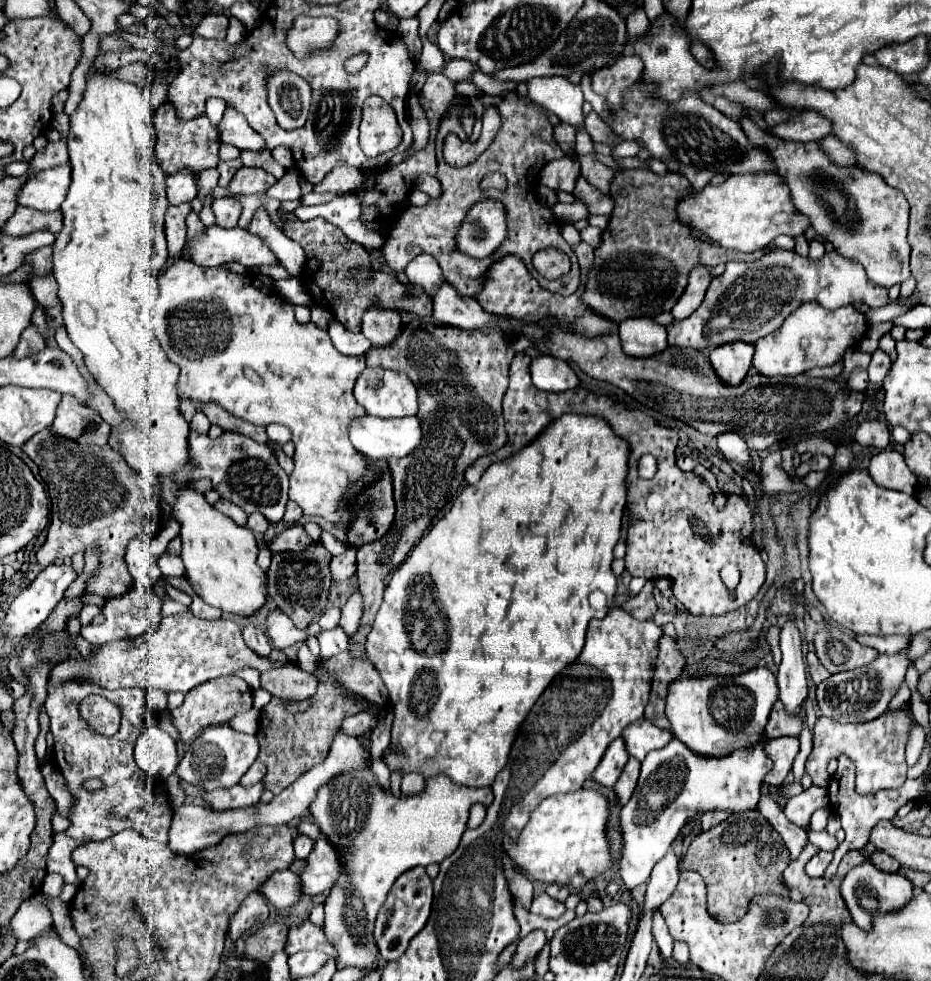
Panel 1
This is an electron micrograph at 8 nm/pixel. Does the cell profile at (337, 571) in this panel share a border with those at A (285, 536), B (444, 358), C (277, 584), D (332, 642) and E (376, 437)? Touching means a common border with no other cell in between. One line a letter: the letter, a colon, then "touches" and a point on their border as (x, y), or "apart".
A: apart
B: touches (355, 559)
C: touches (330, 571)
D: apart
E: apart

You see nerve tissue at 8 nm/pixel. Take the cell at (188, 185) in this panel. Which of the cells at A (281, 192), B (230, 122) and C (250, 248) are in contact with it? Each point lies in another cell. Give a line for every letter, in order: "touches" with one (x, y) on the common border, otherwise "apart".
A: apart
B: apart
C: apart

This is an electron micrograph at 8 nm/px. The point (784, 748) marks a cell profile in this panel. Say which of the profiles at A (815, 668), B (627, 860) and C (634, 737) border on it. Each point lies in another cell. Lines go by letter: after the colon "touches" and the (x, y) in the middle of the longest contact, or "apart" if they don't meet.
A: apart
B: touches (770, 758)
C: apart

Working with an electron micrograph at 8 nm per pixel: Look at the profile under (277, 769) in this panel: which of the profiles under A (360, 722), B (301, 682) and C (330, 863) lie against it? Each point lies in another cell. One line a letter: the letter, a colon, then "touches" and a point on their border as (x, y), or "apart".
A: touches (345, 716)
B: touches (315, 690)
C: apart

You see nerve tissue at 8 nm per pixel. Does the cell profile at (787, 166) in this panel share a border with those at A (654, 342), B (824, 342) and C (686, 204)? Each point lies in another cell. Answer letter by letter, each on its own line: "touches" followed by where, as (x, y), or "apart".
A: apart
B: apart
C: touches (792, 199)

